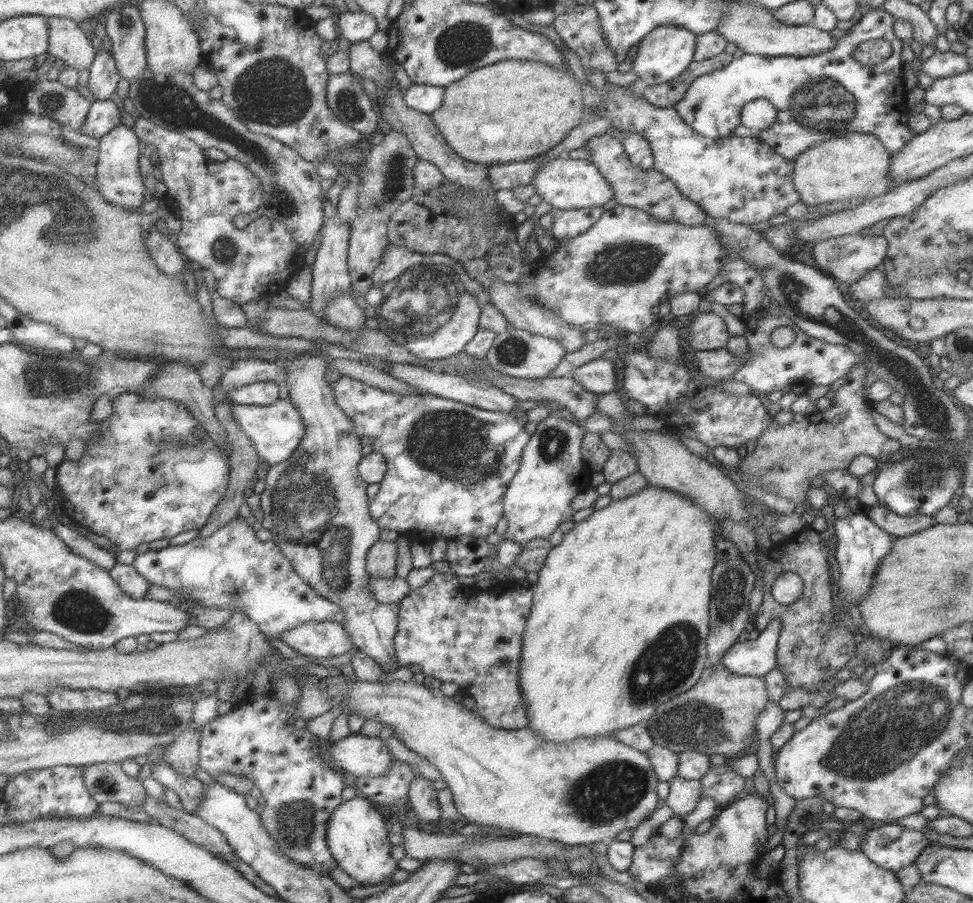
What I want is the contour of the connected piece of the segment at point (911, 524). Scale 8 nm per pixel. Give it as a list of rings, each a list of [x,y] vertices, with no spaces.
[[[879,502],[870,507],[865,506],[861,512],[874,522],[875,526],[895,537],[907,536],[935,524],[933,515],[921,513],[898,515]]]

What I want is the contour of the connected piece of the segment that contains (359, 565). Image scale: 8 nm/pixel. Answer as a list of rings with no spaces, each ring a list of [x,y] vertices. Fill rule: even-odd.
[[[316,351],[302,352],[296,359],[289,361],[289,378],[286,385],[289,397],[300,410],[305,423],[305,436],[287,462],[270,466],[265,479],[265,490],[261,493],[261,509],[264,512],[262,525],[272,534],[272,539],[293,558],[296,572],[323,598],[339,604],[345,610],[345,623],[354,646],[365,655],[375,659],[384,670],[395,672],[400,664],[395,650],[399,633],[399,603],[381,605],[369,589],[371,575],[368,572],[368,552],[380,541],[381,525],[373,518],[371,502],[367,496],[369,483],[361,478],[360,462],[363,460],[363,446],[356,422],[337,402],[332,384],[327,382],[327,356]]]

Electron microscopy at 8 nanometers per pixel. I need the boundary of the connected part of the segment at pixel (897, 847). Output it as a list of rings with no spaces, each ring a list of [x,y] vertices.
[[[895,822],[867,829],[858,842],[860,852],[879,868],[897,872],[915,862],[929,842],[925,833],[905,829]]]

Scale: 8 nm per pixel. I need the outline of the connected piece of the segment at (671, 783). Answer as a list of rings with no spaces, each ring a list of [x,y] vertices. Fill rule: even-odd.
[[[675,775],[668,780],[668,795],[664,801],[677,818],[684,818],[700,800],[700,780]]]

